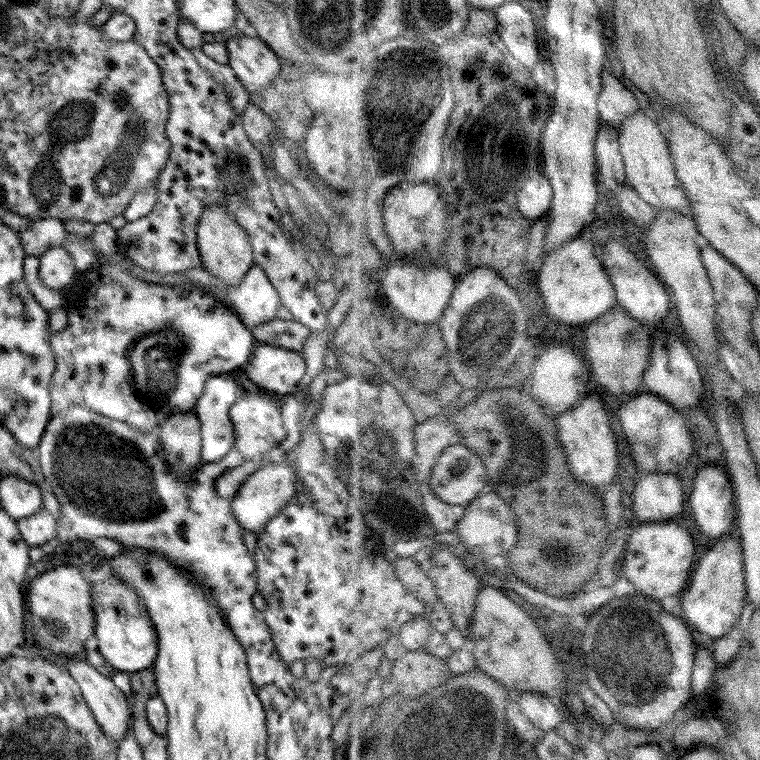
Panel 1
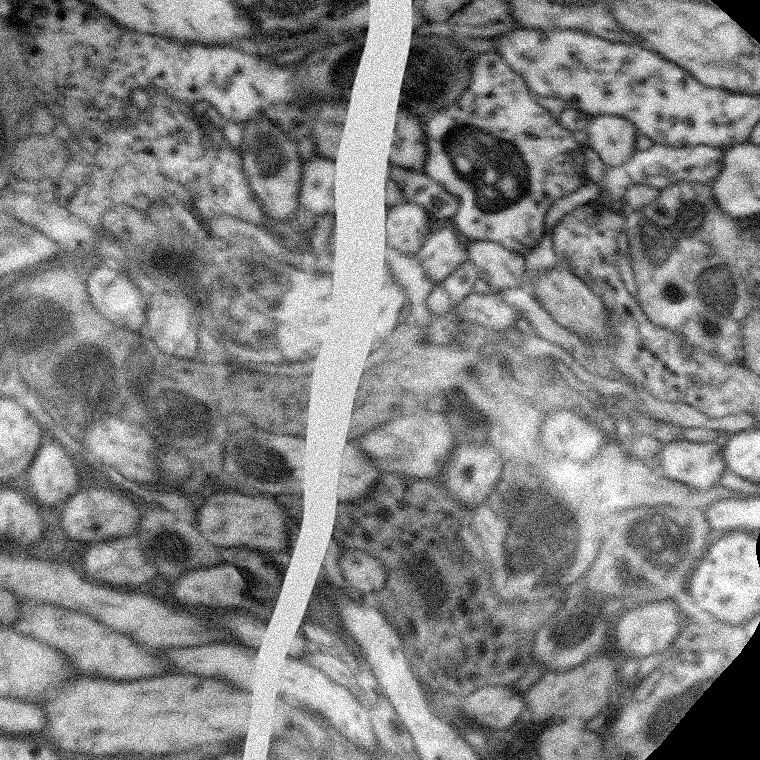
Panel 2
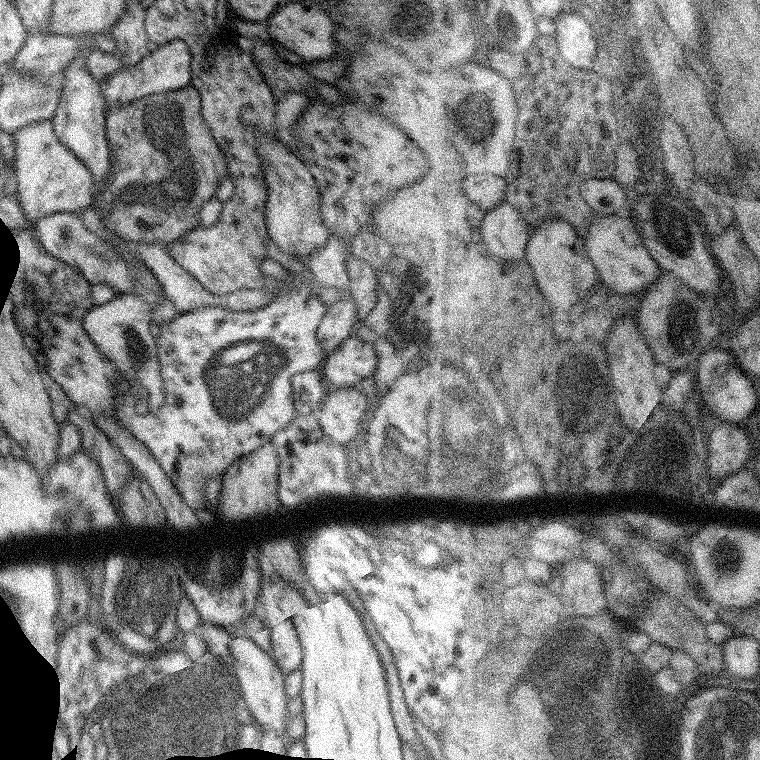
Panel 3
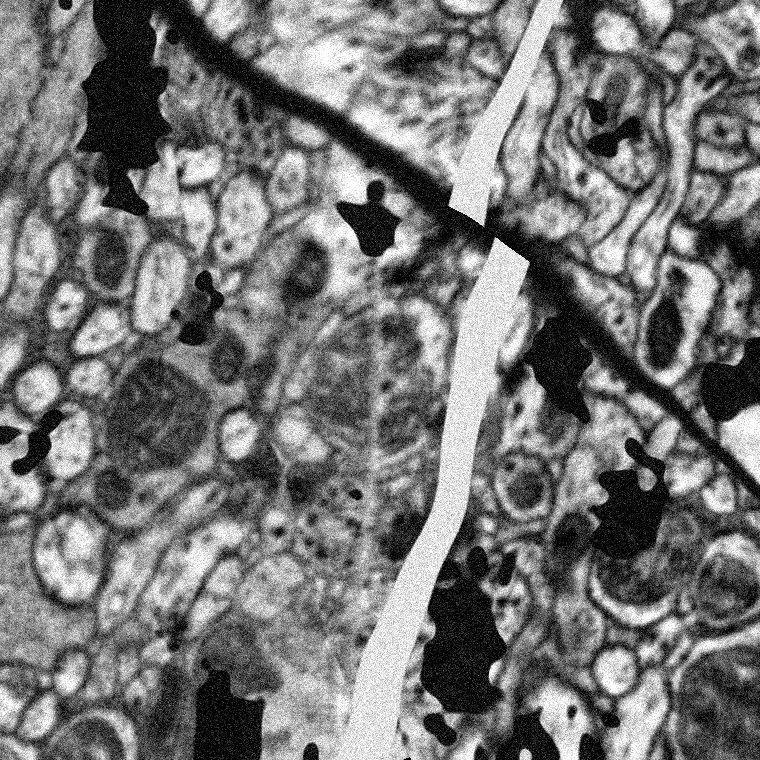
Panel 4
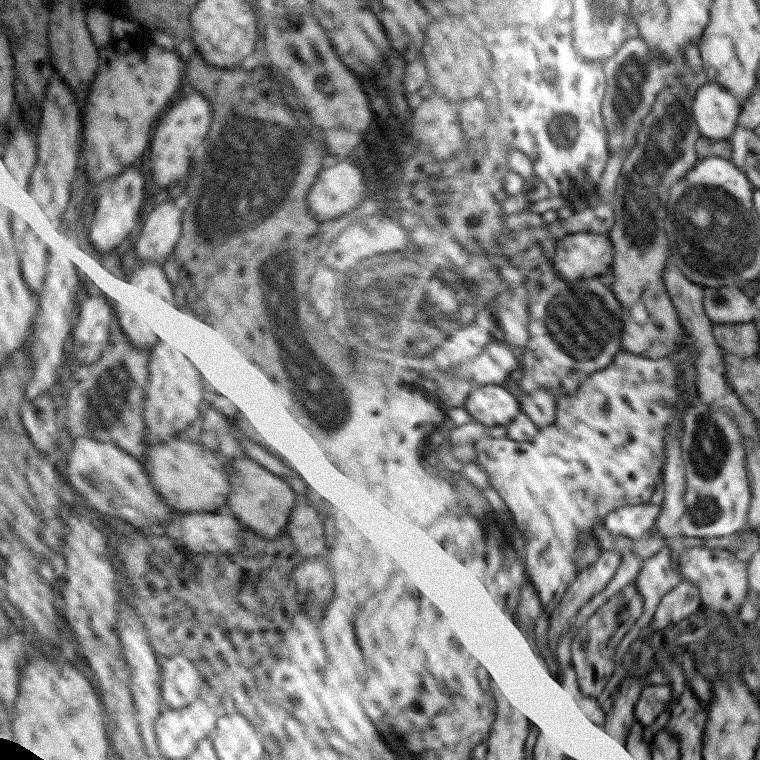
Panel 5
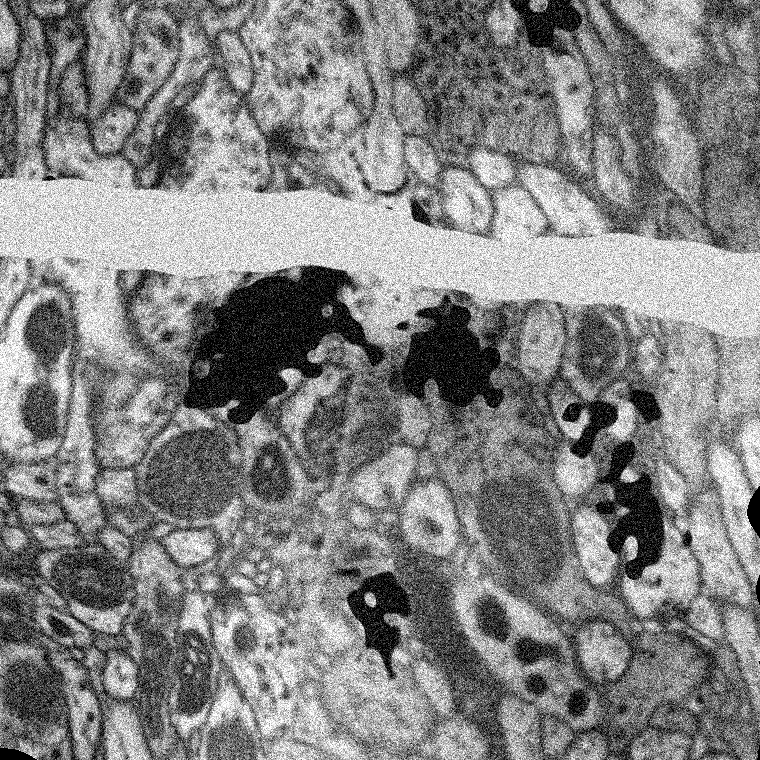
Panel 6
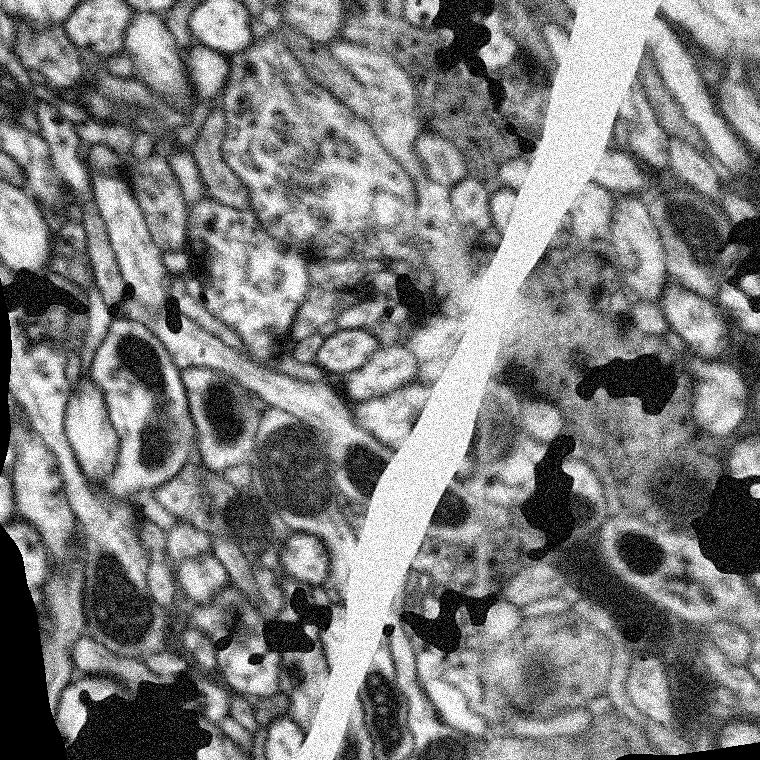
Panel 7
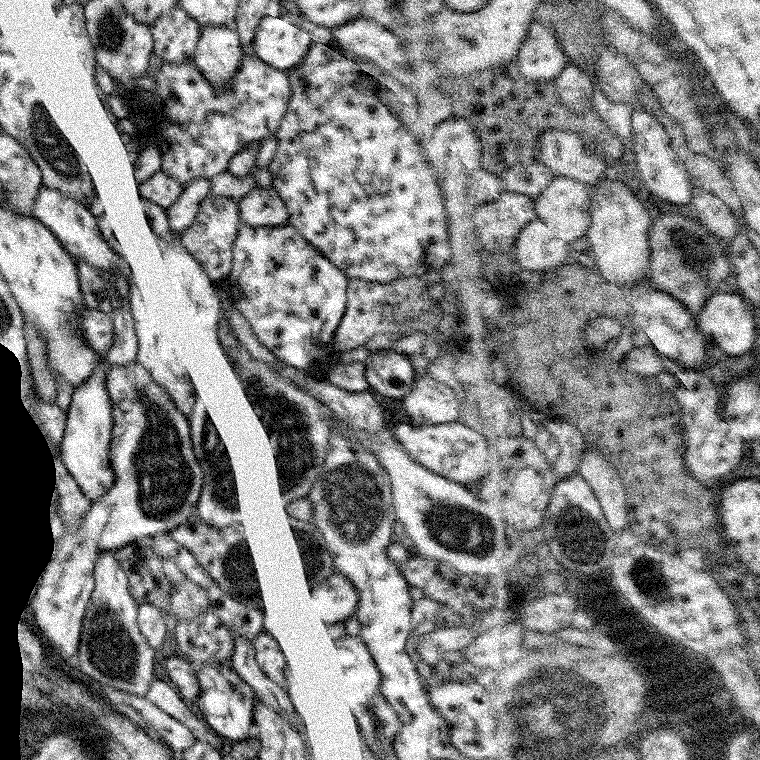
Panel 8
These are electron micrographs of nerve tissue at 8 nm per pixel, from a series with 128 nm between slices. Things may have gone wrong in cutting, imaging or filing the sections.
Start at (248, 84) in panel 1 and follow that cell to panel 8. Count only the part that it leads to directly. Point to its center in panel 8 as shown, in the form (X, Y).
(282, 41)

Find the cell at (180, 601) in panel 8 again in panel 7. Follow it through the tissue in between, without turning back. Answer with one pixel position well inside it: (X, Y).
(184, 540)

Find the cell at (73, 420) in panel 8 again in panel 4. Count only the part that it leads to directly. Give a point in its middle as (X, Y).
(747, 458)

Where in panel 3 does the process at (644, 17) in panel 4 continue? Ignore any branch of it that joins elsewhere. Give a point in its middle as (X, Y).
(130, 35)

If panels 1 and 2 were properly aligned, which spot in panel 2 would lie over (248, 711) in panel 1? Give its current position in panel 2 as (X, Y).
(136, 18)

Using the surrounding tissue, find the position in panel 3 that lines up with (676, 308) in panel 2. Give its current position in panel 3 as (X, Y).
(201, 145)

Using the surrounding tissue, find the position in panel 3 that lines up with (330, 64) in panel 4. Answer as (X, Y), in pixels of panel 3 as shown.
(415, 90)

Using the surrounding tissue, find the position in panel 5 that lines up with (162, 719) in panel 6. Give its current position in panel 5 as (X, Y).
(676, 56)

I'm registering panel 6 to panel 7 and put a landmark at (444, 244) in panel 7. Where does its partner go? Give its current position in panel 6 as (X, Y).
(375, 172)

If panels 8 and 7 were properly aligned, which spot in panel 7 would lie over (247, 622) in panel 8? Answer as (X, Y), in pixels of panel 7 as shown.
(254, 575)

